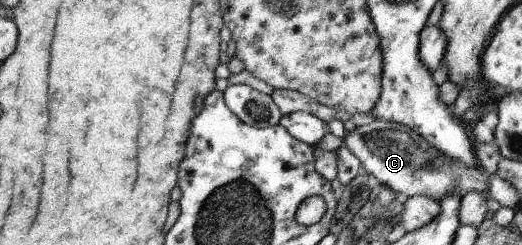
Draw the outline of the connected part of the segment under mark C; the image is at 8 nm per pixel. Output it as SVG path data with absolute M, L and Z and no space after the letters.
M379 118L368 125L356 127L348 134L345 133L343 141L343 145L361 162L362 171L397 193L405 193L409 198L425 196L441 201L449 194L463 199L469 192L478 192L493 213L503 208L490 194L492 177L484 169L478 168L477 164L470 166L464 161L453 160L443 152L440 153L416 130L406 125Z

